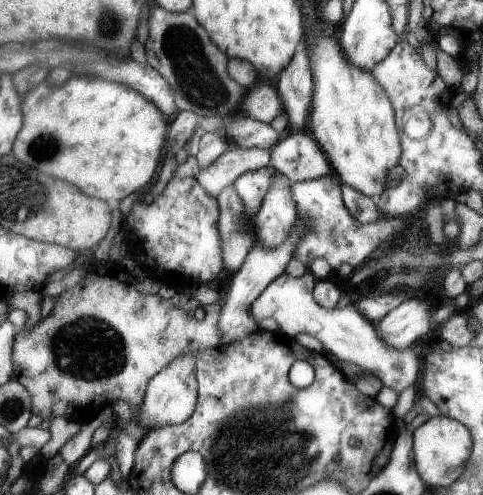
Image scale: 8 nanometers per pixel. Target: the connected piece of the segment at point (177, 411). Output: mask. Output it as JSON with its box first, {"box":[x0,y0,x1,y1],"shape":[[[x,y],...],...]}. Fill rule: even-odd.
{"box":[138,353,199,433],"shape":[[[196,353],[184,354],[182,358],[176,358],[167,369],[156,374],[155,379],[147,387],[147,393],[144,394],[144,403],[140,406],[140,415],[138,421],[149,433],[162,426],[176,426],[186,422],[195,413],[198,405],[199,382],[196,373]]]}

